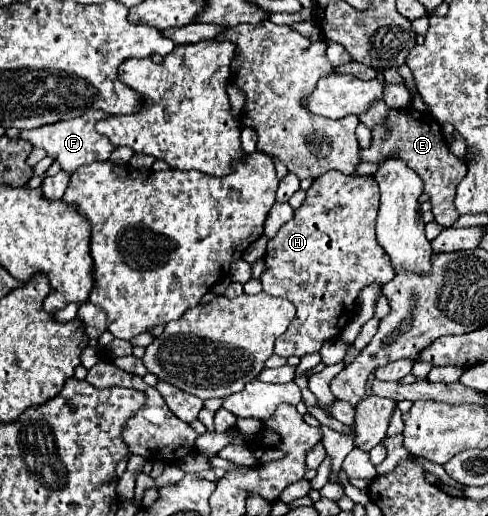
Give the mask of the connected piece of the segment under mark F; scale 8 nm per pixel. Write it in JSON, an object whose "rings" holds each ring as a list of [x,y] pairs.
{"rings":[[[87,111],[83,117],[77,119],[69,119],[69,121],[59,121],[59,123],[51,123],[51,125],[43,125],[39,129],[25,129],[21,131],[21,137],[27,139],[33,147],[43,147],[47,151],[47,155],[55,155],[57,163],[61,163],[63,171],[73,173],[77,167],[87,165],[87,163],[95,163],[95,161],[107,161],[109,155],[113,153],[115,145],[101,133],[95,131],[95,123],[99,119],[109,117],[103,111]]]}

